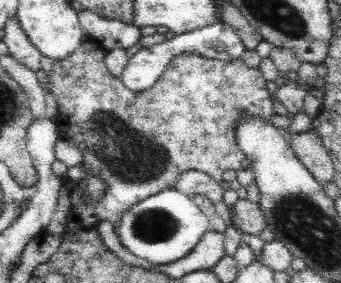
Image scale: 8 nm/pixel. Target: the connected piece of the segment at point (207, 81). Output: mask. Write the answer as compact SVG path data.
M86 39L72 54L55 60L49 72L51 94L58 103L54 118L56 127L61 137L76 144L82 154L87 176L103 180L105 192L98 199L92 199L88 190L82 190L64 177L58 192L58 203L46 228L48 235L62 238L74 236L81 230L97 227L104 220L118 230L126 211L158 192L173 189L178 176L187 171L205 172L220 184L227 170L240 172L250 169L250 162L235 142L235 127L241 118L240 112L262 121L270 121L275 113L265 85L267 80L259 68L250 68L241 58L224 62L184 52L170 60L162 76L148 90L132 92L124 87L119 77L111 73L105 62L107 54L106 49L102 50L93 45L91 39Z

